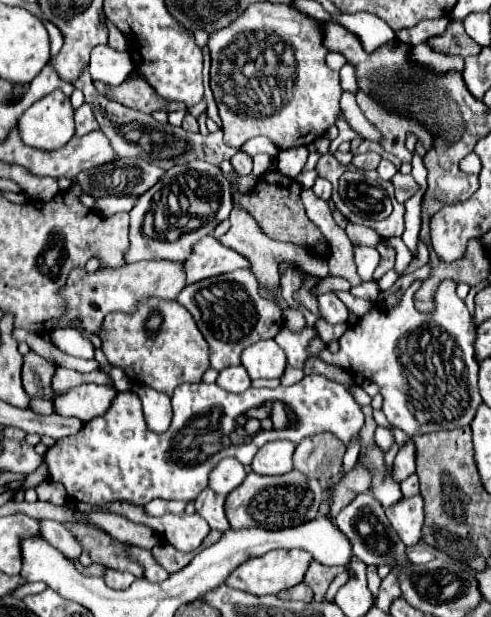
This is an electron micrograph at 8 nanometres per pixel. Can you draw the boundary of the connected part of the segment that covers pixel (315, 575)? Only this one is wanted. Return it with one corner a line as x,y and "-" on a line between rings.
310,563
306,575
304,575
304,585
308,585
312,591
314,591
314,599
316,601
322,601
326,597
326,591
332,583
332,579
340,573
342,569
338,567
322,567
320,563

